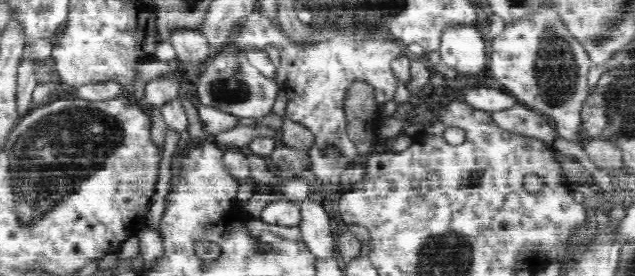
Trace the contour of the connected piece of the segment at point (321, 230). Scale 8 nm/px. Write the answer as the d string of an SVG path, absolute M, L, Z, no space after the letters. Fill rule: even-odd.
M306 199L300 202L300 207L302 209L302 220L298 223L300 239L319 259L334 257L337 236L330 229L330 220L322 203Z

